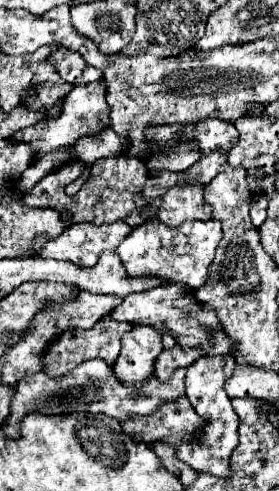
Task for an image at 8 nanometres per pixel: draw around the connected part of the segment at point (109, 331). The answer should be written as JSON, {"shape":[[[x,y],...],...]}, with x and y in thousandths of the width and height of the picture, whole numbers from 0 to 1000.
{"shape":[[[391,644],[362,648],[333,668],[319,672],[233,672],[219,676],[154,717],[154,749],[183,762],[183,766],[211,766],[211,762],[233,762],[247,754],[254,741],[290,741],[290,737],[312,737],[312,733],[333,733],[333,729],[362,729],[376,733],[391,745],[405,745],[427,729],[427,717],[434,717],[434,684],[448,676],[470,672],[470,660],[448,660],[448,656],[419,656]]]}

